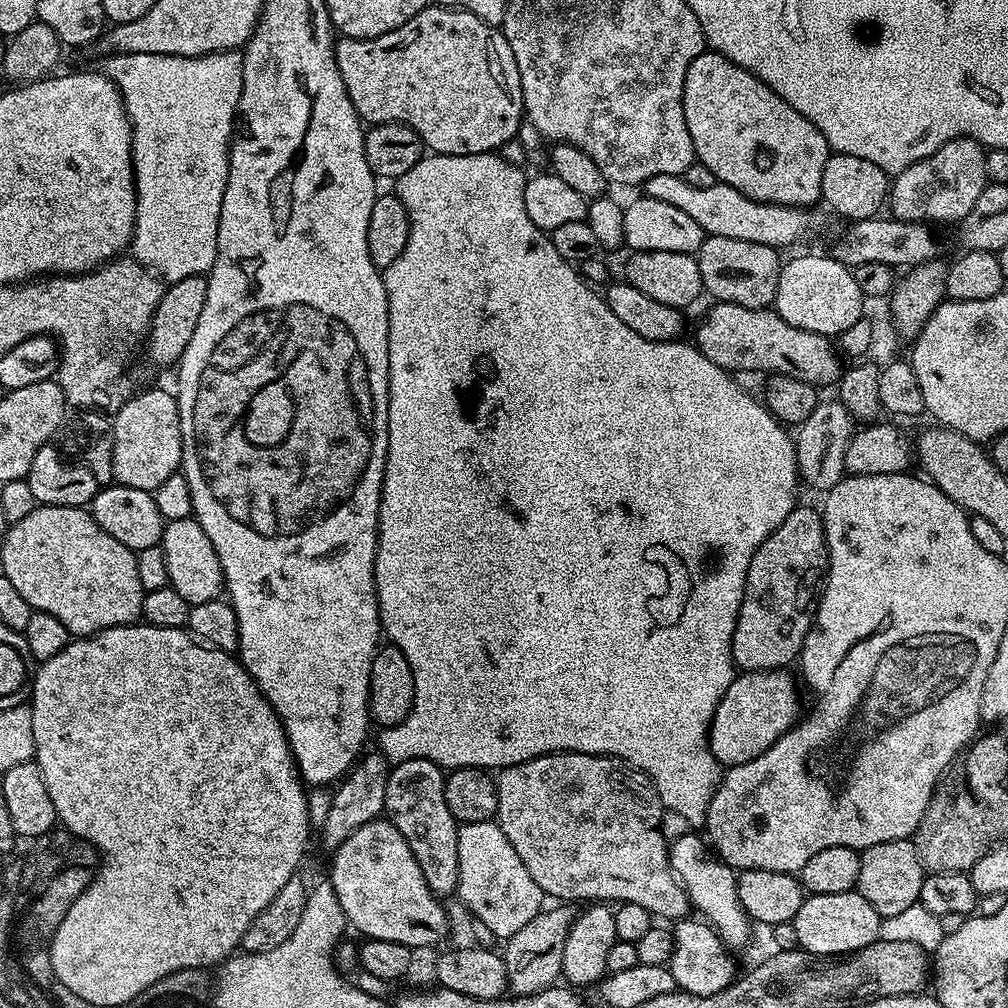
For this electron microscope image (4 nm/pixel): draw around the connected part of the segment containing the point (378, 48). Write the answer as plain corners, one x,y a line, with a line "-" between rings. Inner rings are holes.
429,6
414,14
410,22
398,26
398,30
390,30
378,38
359,40
345,36
336,40
336,65
338,74
342,74
342,82
346,86
346,94
350,102
354,102
354,110
359,114
361,121
373,124
405,124
420,135
425,149
438,156
465,156
466,154
482,154
483,152
496,152
504,144
517,139
519,126
526,120
524,110
524,95
522,82
518,74
518,62
514,62
514,54
506,42
503,31
497,30
493,25
482,22
469,12
462,12
458,8
441,8

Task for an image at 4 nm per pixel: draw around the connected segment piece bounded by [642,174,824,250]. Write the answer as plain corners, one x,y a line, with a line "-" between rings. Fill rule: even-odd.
654,174
654,178
643,184
642,192
650,198
658,198
658,202
667,202
668,205
682,210
689,218
694,218
694,222
698,222
698,226
702,226
707,235
742,238
742,242
762,242
762,246
777,250
785,250
791,244
814,235
824,224
816,210
751,200
746,198
746,194
734,190
734,186
719,182
700,189
699,186
690,186
690,182
686,182
683,176
674,174

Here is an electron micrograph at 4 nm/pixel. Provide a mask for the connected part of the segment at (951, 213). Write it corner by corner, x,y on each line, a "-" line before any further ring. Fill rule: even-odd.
959,136
946,142
946,146
934,150
934,154
922,158
922,162
895,173
890,184
890,208
892,204
893,210
896,211
893,212
895,219
918,220
933,226
952,223
955,225
964,220
966,214
970,214
970,210
974,210
974,206
978,202
978,194
982,194
982,190
989,183
984,165
985,151
983,144
971,140
968,136

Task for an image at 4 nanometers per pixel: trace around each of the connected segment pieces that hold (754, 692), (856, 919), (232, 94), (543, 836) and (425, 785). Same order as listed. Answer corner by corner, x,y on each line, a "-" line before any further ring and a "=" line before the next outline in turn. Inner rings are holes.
778,668
769,672
740,672
730,682
726,694
722,694
718,702
708,731
708,745
721,766
745,764
766,754
782,734
796,727
801,712
796,701
797,677
790,673
=
853,890
842,894
809,895
791,924
798,930
800,948
816,956
847,956
880,939
881,916
=
237,50
235,52
215,52
214,54
206,54
205,56
171,56
170,54
126,54
125,52
118,52
109,55
107,59
108,61
102,65
102,71
104,75
109,76
120,88
128,121
132,124
132,173
136,179
136,221
134,222
134,230
132,231
131,255
139,264
143,264
145,268
148,268
151,272
155,272
161,281
168,284
178,282
182,278
203,276
211,272
214,266
214,258
218,254
218,218
222,214
222,194
226,194
226,182
228,181
228,150
232,147
232,133
236,127
236,111
238,110
238,102
242,98
242,62
244,61
244,53
=
551,752
549,756
539,756
533,760
527,760
525,764
515,764
503,769
496,780
498,790
498,810
495,819
498,821
502,834
510,838
510,846
518,850
518,858
530,870
530,878
538,882
538,886
543,890
545,897
554,899
556,902
623,902
634,906
646,906
646,910
652,912
653,917
669,922
685,919
690,912
690,901
686,890
680,884
676,873
672,871
672,863
668,861
669,845
664,844
664,816
666,809
663,802
658,798
656,787
652,784
652,779
644,772
639,772
637,768
632,768
622,760
616,760
613,756
595,756
594,754
582,754
581,752
=
414,758
395,765
389,771
386,782
384,812
390,817
393,826
406,838
418,866
422,870
422,878
430,886
437,898
445,898
458,889
458,822
454,814
450,814
450,806
446,806
444,793
445,769
433,760

